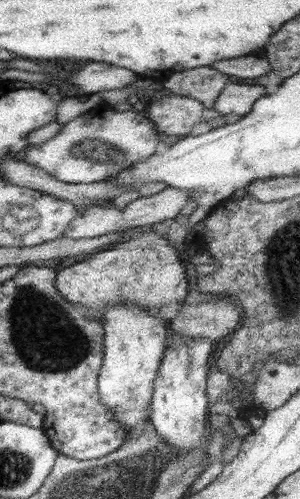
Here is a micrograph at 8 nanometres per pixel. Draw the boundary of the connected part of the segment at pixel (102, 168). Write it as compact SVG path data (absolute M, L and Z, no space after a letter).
M98 104L69 121L55 137L39 146L30 144L17 158L40 167L48 175L64 183L98 183L116 179L114 174L148 158L156 152L162 135L156 131L145 112L135 110L118 113L108 105Z

